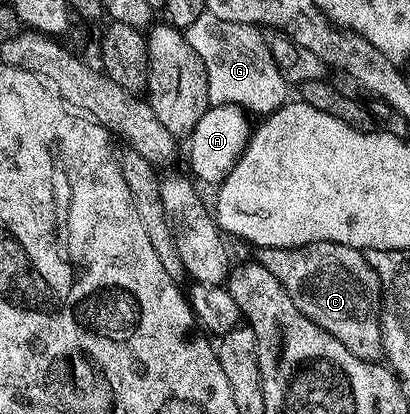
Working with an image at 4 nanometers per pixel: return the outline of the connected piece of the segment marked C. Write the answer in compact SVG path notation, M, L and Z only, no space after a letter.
M312 242L299 248L254 248L252 254L256 263L288 290L288 298L304 318L332 334L356 358L371 362L383 359L378 324L382 287L359 249L336 242Z

